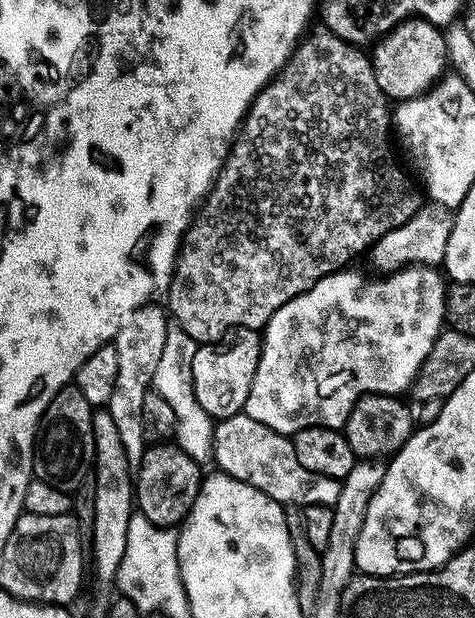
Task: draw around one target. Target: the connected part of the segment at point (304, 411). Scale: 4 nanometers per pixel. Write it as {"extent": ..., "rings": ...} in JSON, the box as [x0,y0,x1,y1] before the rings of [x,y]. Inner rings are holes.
{"extent":[243,266,447,437],"rings":[[[406,266],[398,268],[395,272],[390,272],[384,278],[377,278],[381,280],[372,280],[369,276],[364,276],[361,272],[349,272],[350,270],[338,270],[324,276],[319,282],[315,282],[315,286],[308,288],[303,294],[299,294],[295,298],[291,298],[291,302],[287,302],[283,306],[279,306],[279,310],[275,310],[275,314],[271,314],[271,318],[265,324],[263,335],[261,337],[261,357],[259,358],[259,366],[255,370],[255,378],[251,382],[251,394],[247,394],[247,402],[245,403],[243,412],[244,415],[255,418],[255,422],[263,422],[263,426],[267,426],[271,430],[275,430],[281,436],[292,437],[299,430],[304,428],[335,428],[338,430],[344,429],[347,418],[351,414],[351,410],[355,406],[355,402],[360,400],[362,396],[395,396],[400,397],[402,394],[408,393],[413,385],[413,380],[420,372],[420,368],[424,364],[424,360],[431,353],[431,348],[435,346],[435,342],[442,334],[443,329],[446,327],[445,323],[445,290],[447,287],[447,280],[444,275],[436,267],[433,266]]]}

